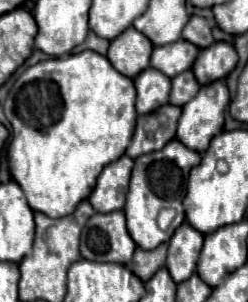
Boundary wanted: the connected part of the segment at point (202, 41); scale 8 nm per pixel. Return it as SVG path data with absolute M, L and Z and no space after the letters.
M191 17L189 23L185 25L185 31L183 31L183 39L193 43L195 47L199 49L205 49L209 45L213 45L213 35L211 35L211 27L209 23L205 21L205 17Z

